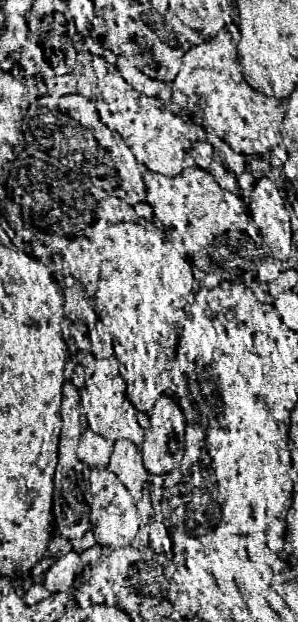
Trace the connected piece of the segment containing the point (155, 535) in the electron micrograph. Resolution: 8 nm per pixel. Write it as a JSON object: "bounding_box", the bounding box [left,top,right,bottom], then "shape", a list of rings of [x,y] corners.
{"bounding_box":[147,518,173,552],"shape":[[[149,518],[147,534],[149,534],[149,548],[153,552],[167,552],[173,544],[173,540],[171,540],[169,532],[165,530],[165,526],[155,518]]]}

